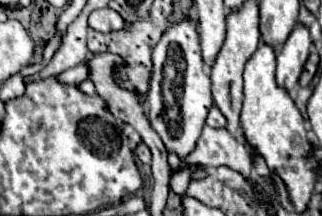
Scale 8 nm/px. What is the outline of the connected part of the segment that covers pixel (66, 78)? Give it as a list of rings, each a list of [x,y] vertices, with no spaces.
[[[80,64],[76,68],[70,68],[70,70],[64,70],[62,74],[58,74],[56,78],[60,80],[60,84],[80,84],[86,80],[86,74],[88,74],[88,66]]]

